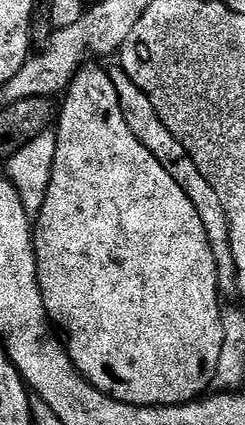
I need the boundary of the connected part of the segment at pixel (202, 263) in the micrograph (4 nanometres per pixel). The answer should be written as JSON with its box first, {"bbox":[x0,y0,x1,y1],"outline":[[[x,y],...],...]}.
{"bbox":[34,65,226,407],"outline":[[[91,65],[81,67],[72,76],[72,81],[63,94],[64,106],[61,109],[59,106],[58,120],[54,125],[56,150],[50,183],[46,191],[46,199],[39,213],[34,217],[36,270],[42,299],[48,312],[48,320],[62,334],[74,367],[98,391],[127,405],[145,407],[187,405],[189,401],[203,398],[213,388],[212,380],[215,378],[215,369],[221,358],[223,327],[226,321],[225,318],[220,318],[222,290],[216,270],[214,251],[210,247],[206,227],[202,227],[202,219],[198,219],[198,211],[194,211],[194,203],[186,199],[186,191],[182,191],[182,187],[178,187],[174,179],[170,179],[166,167],[158,163],[158,159],[154,159],[154,155],[150,155],[150,151],[146,151],[146,147],[138,143],[134,131],[130,131],[122,115],[118,91],[112,82],[111,72],[107,68],[104,70]]]}

